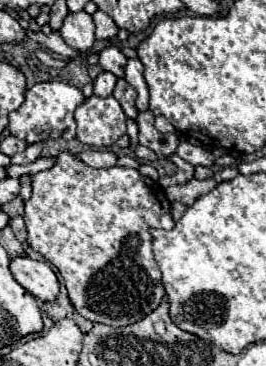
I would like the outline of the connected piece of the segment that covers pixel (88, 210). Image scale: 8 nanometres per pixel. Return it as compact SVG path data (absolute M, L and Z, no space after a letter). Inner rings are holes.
M60 153L58 163L52 169L32 177L32 197L26 201L24 221L28 229L28 245L60 271L74 309L86 319L112 327L132 325L152 313L166 295L152 253L148 227L174 225L170 201L156 181L140 175L136 169L94 169L78 161L72 153Z

